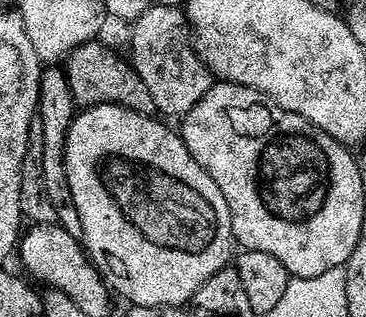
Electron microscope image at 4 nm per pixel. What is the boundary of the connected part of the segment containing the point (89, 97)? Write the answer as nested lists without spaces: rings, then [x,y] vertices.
[[[95,38],[86,44],[76,46],[70,51],[69,56],[64,60],[64,71],[68,78],[68,86],[72,90],[72,98],[75,105],[79,109],[91,108],[97,104],[115,104],[116,106],[124,106],[128,110],[132,110],[136,114],[144,114],[145,116],[154,116],[156,109],[152,102],[152,94],[148,90],[148,86],[144,86],[144,81],[140,79],[140,74],[136,74],[134,65],[129,59],[117,56],[112,49],[106,44],[101,44],[101,39]]]

